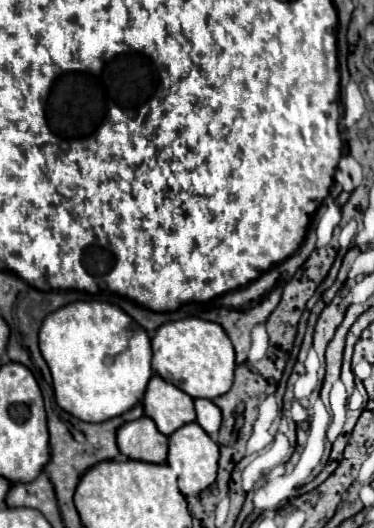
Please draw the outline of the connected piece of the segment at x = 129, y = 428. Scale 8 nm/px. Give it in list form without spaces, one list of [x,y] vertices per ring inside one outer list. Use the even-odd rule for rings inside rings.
[[[142,416],[138,420],[126,422],[118,430],[118,450],[130,458],[150,464],[164,464],[168,452],[168,438],[158,432],[156,424]]]

